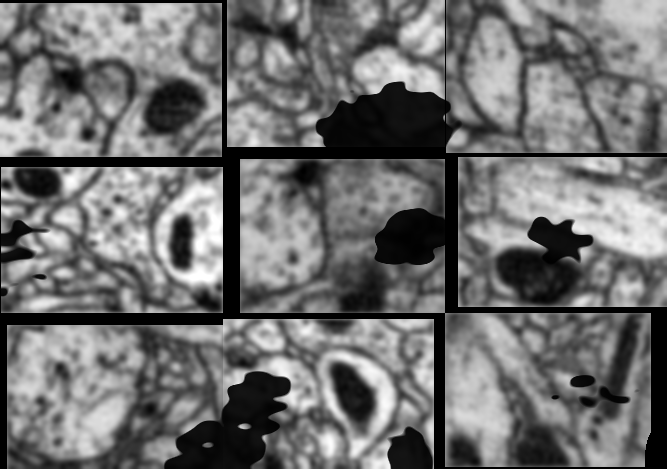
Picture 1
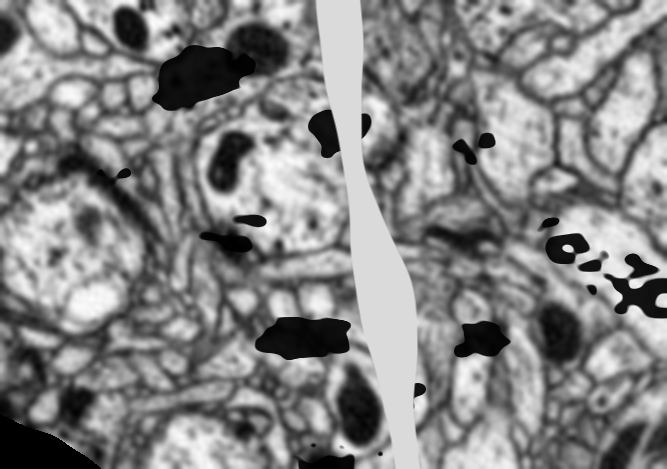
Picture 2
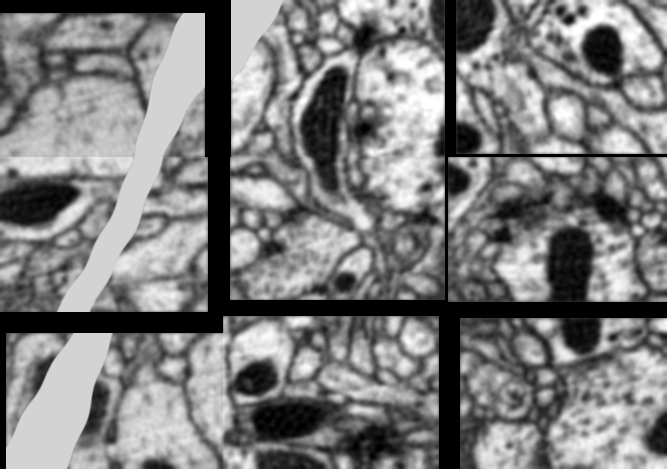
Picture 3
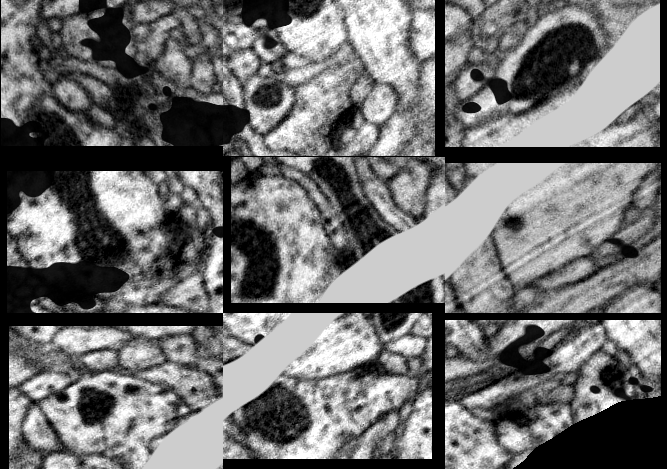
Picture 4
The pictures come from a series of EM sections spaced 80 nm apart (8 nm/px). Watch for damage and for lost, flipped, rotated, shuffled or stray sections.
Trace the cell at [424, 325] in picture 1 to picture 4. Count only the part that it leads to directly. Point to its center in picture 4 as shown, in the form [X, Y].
[376, 106]

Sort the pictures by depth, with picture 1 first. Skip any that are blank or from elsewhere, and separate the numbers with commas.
1, 2, 3, 4

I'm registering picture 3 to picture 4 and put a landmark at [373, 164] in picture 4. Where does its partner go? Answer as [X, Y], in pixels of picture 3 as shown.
[281, 184]

